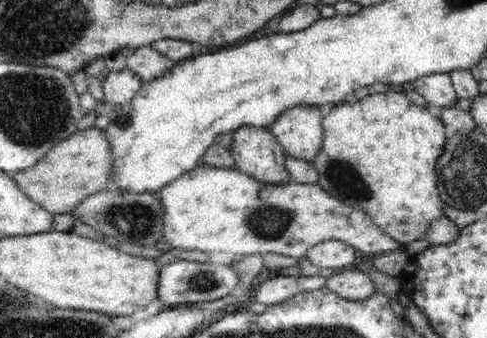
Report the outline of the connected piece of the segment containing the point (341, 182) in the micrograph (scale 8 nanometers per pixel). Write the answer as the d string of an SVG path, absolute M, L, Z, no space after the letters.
M404 92L368 94L353 102L341 102L324 117L322 146L312 165L318 171L316 184L343 203L359 208L400 247L410 241L425 238L433 220L443 216L438 189L437 161L444 151L448 137L441 118L431 115L427 108L415 105Z

